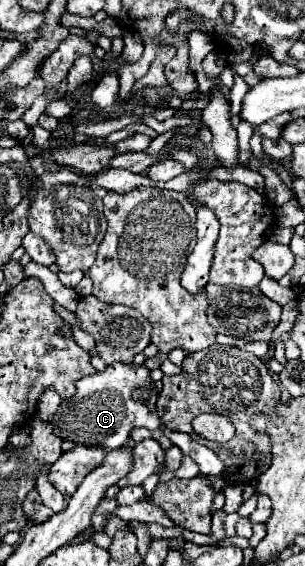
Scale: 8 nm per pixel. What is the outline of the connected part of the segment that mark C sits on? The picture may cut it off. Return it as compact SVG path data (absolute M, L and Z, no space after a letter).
M113 363L101 373L79 379L75 385L75 397L67 399L67 403L61 403L51 421L55 435L61 439L71 439L77 445L101 445L105 449L119 449L135 427L147 427L149 431L157 429L157 389L149 373L151 369L147 365Z

